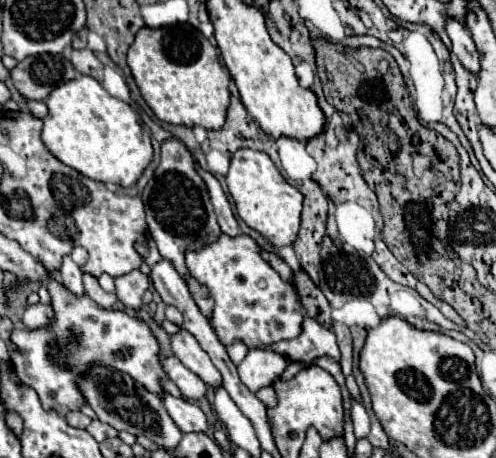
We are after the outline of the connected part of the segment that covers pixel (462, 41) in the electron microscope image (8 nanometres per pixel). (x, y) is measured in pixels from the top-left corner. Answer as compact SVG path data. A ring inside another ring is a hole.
M454 19L446 23L446 31L448 31L448 37L452 39L452 51L458 55L464 69L476 75L476 71L480 71L480 55L476 55L476 43L472 43L472 37L468 35L468 31Z

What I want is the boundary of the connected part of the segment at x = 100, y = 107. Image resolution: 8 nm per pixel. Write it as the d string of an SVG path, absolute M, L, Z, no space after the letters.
M80 75L62 83L48 95L46 105L48 115L44 117L42 141L52 155L78 173L94 181L130 187L150 165L150 133L144 131L136 111L128 103L108 95L94 77Z

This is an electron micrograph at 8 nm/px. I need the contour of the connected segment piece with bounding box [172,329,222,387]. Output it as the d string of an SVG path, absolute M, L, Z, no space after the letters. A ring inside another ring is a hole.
M180 331L176 335L172 335L172 351L174 355L190 369L194 371L206 385L212 387L222 387L222 379L220 379L220 371L216 371L212 359L208 359L208 353L196 343L196 339L192 335L188 335L188 331Z

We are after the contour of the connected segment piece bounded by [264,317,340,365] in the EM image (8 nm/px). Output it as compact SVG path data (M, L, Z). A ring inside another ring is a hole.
M304 317L302 333L296 339L282 339L280 343L272 343L272 347L264 347L266 351L276 351L284 355L292 363L312 365L318 357L332 357L340 361L336 335L332 329L326 329L312 317Z

